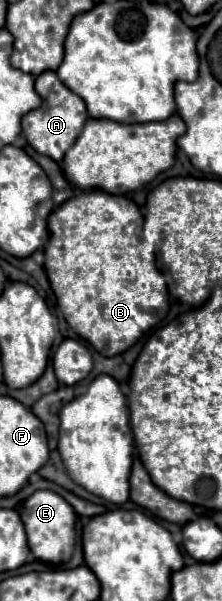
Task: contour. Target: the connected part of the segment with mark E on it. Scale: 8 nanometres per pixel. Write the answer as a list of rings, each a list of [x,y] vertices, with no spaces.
[[[34,491],[20,507],[20,517],[26,527],[28,545],[36,559],[46,563],[66,563],[72,557],[72,551],[76,542],[76,513],[66,503],[64,497],[60,497],[54,491]]]

